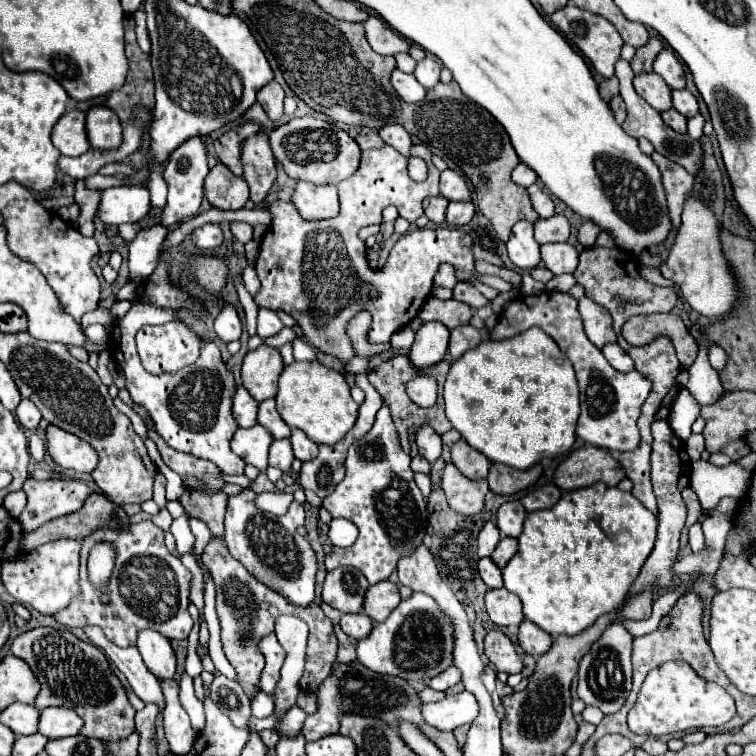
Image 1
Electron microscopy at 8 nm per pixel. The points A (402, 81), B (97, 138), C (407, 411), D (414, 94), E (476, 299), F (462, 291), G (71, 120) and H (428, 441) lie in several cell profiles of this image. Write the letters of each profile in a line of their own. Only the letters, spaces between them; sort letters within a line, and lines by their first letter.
A D
B
C
E F
G
H

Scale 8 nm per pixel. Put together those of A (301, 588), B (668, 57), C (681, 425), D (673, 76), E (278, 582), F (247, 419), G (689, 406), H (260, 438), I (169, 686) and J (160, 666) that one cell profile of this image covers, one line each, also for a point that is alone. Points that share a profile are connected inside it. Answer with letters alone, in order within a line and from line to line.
A E
B D
C G
F
H
I
J

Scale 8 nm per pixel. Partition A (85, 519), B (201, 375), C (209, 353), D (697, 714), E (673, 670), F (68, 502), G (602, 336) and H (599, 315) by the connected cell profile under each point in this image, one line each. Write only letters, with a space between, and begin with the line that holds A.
A
B C
D E
F
G H

